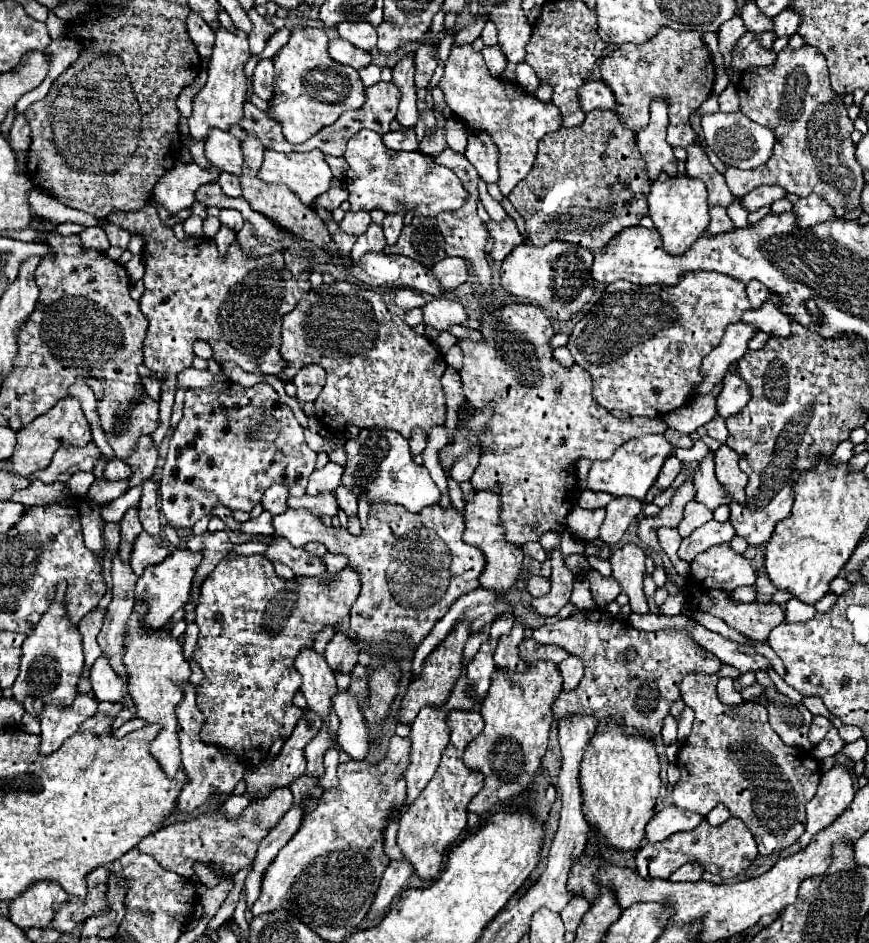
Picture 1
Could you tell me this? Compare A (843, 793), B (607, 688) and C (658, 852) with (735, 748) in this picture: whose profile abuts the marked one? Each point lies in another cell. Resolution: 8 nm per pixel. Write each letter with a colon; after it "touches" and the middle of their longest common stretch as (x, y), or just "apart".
A: touches (806, 805)
B: touches (690, 673)
C: touches (748, 830)

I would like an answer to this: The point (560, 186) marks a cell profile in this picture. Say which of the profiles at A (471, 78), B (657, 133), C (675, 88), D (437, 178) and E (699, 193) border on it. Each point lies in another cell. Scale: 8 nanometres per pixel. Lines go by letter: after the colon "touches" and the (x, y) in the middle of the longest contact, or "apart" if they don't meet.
A: touches (534, 159)
B: touches (642, 157)
C: touches (623, 122)
D: apart
E: touches (646, 198)

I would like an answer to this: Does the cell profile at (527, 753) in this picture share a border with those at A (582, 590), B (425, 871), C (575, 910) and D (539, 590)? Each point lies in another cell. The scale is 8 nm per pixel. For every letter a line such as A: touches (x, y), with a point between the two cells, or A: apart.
A: apart
B: touches (474, 768)
C: apart
D: apart

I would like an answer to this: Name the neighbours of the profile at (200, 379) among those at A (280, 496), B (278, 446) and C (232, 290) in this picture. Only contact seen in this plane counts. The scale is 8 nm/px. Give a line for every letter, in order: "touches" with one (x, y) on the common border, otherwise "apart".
A: apart
B: touches (208, 385)
C: touches (179, 374)

